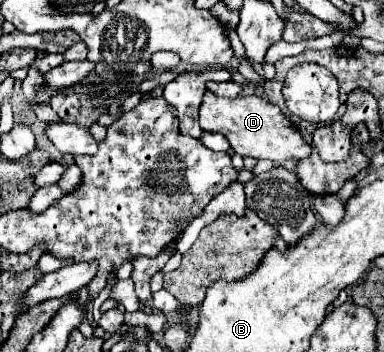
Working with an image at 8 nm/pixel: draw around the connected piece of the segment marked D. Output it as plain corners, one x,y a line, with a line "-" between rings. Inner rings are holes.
207,91
201,103
199,121
201,129
225,135
235,153
253,159
269,159
273,161
275,167
291,161
301,161
311,153
311,145
305,143
295,123
291,123
277,105
261,97
227,99
227,97
215,97
211,91

